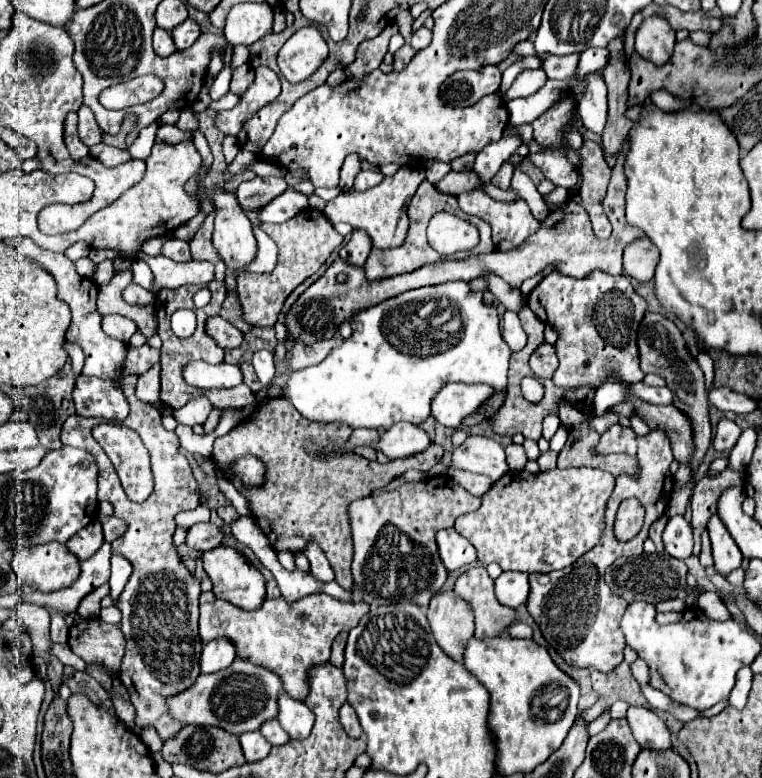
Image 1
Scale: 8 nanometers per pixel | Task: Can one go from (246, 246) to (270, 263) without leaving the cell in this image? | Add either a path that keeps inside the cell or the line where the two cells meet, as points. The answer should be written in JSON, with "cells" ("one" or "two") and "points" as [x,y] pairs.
{"cells":"two","points":[[246,271],[247,268],[252,264],[252,261],[256,259],[256,255],[258,254],[258,244],[256,241],[256,236],[253,232],[253,227]]}

